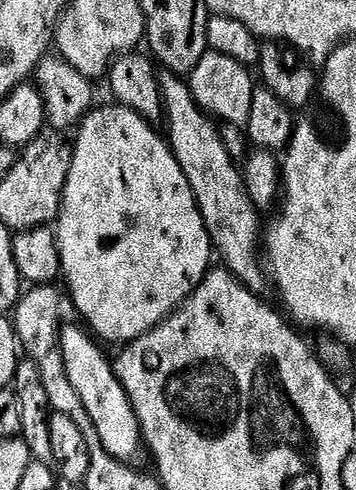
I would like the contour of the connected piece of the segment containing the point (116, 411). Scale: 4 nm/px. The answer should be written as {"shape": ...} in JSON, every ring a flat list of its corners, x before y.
{"shape":[[68,324,60,332,60,351,64,361,66,376,70,376,70,384,74,384,74,392,78,392,78,400,82,400,82,408,90,412,90,420,94,420,94,428,98,428,98,437,102,440,102,448,110,452,120,462,135,463,140,454,140,446,145,445,140,432,140,421,126,396,126,388,116,375,116,368,111,357,100,351,101,343,87,329,79,330,76,324]]}

